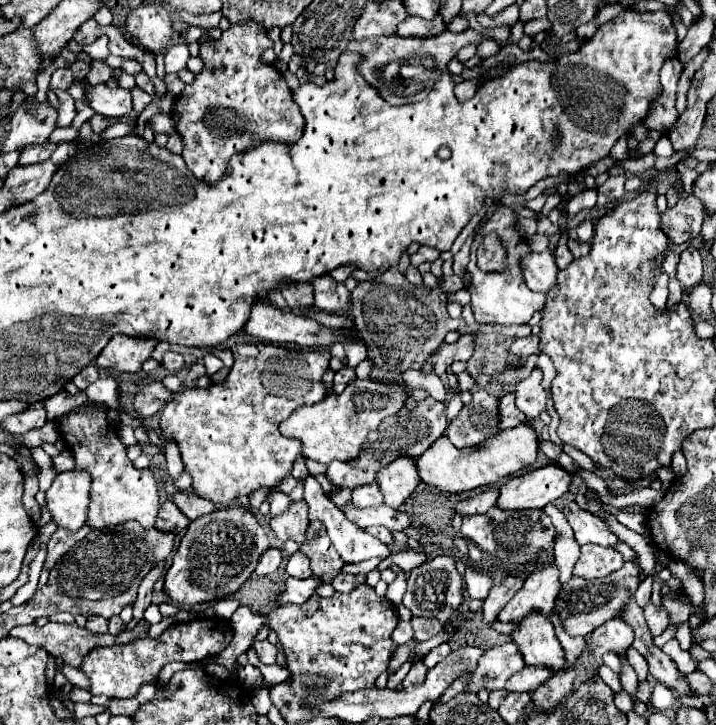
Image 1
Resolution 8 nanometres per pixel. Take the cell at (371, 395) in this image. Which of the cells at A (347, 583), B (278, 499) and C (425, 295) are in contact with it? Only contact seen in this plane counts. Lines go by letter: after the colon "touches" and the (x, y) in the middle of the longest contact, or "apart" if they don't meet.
A: apart
B: apart
C: touches (386, 384)

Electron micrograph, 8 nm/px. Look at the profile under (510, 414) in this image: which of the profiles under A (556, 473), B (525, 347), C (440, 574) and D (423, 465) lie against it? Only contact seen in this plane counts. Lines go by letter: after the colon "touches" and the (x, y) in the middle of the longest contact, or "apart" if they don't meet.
A: apart
B: apart
C: apart
D: touches (515, 426)

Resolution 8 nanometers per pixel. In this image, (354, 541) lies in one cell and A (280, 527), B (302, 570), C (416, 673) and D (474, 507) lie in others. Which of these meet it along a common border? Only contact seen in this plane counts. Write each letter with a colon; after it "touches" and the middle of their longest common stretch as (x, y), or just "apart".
A: touches (307, 509)
B: apart
C: apart
D: apart

